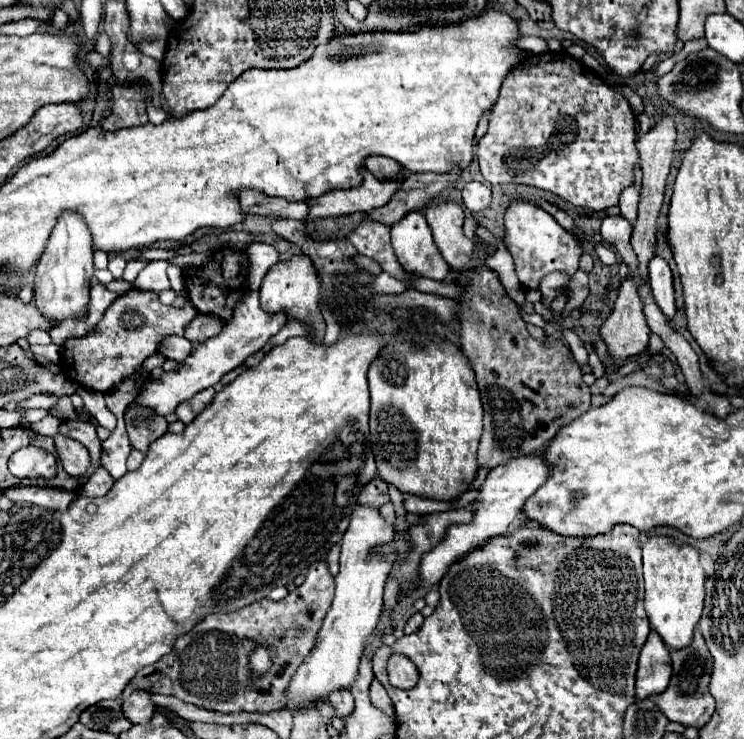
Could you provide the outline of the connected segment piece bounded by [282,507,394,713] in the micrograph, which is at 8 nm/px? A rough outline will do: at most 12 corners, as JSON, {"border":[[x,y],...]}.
{"border":[[356,507],[336,597],[282,711],[350,689],[382,613],[394,527]]}

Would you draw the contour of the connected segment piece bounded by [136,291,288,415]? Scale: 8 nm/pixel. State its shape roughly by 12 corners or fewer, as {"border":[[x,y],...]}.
{"border":[[248,291],[232,319],[136,403],[172,413],[260,351],[288,315]]}

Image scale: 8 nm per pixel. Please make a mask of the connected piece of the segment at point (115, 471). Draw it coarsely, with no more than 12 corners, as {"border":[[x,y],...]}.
{"border":[[124,417],[102,441],[102,467],[114,479],[126,473],[130,441]]}

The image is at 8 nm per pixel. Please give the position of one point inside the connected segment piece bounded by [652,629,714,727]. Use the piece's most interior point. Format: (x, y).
(687, 700)

